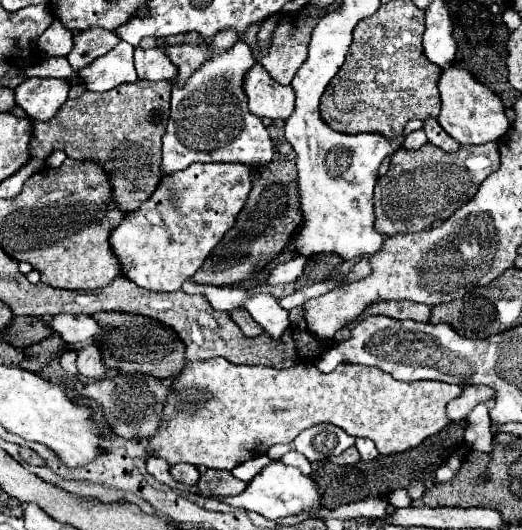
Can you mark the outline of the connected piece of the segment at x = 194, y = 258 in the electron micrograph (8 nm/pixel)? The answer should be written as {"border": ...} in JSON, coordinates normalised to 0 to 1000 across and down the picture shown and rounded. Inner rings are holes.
{"border":[[[372,308],[352,323],[314,330],[299,360],[257,402],[241,402],[234,421],[215,432],[211,462],[230,492],[234,519],[284,549],[341,549],[418,462],[429,440],[448,425],[452,406],[483,353],[483,315],[464,308]]]}

